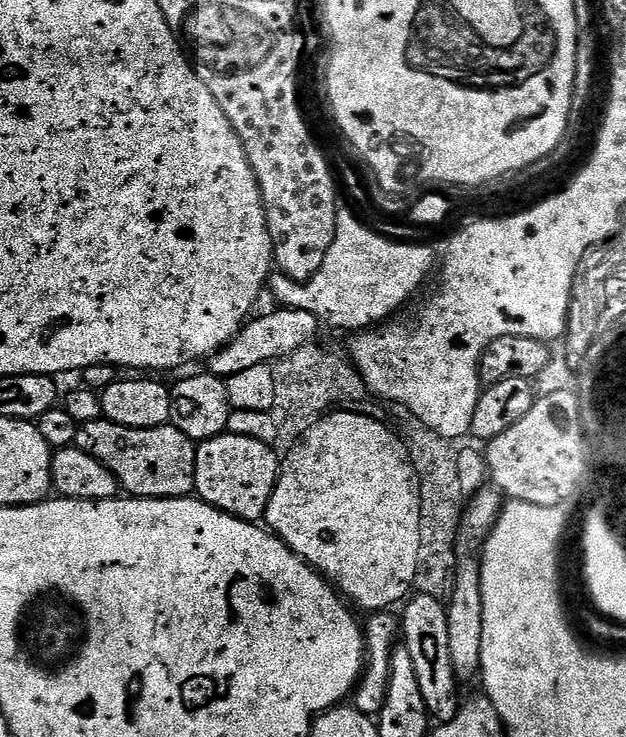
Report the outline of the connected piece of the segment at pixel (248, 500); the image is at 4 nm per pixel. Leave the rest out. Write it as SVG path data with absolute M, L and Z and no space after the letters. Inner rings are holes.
M225 434L203 441L196 450L195 495L205 504L213 504L240 520L263 521L272 491L280 479L282 460L272 451L269 445L245 436Z

